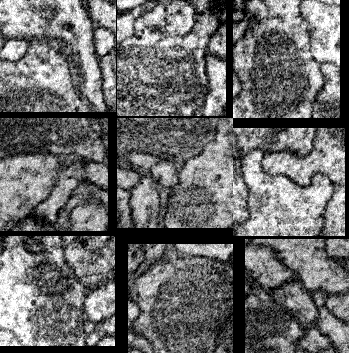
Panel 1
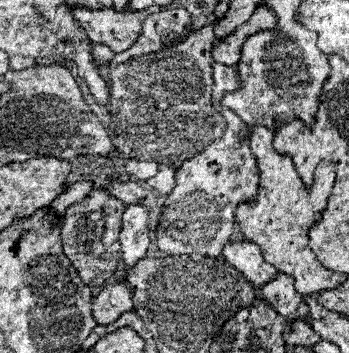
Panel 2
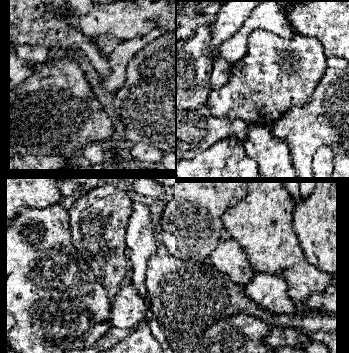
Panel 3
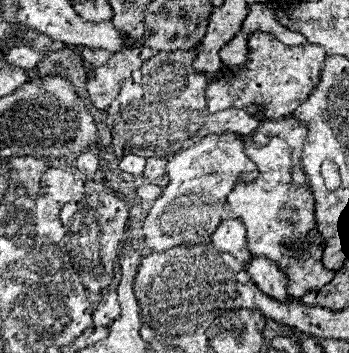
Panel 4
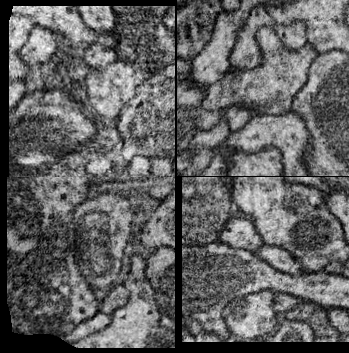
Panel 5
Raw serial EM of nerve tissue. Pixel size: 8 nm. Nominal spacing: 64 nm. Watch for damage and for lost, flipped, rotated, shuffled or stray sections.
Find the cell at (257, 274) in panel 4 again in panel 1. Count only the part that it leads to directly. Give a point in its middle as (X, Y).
(298, 302)

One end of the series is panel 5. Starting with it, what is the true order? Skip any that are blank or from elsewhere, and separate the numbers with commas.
5, 4, 3, 2, 1

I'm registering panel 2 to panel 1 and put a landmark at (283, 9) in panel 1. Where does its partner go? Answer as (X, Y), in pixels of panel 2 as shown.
(290, 6)

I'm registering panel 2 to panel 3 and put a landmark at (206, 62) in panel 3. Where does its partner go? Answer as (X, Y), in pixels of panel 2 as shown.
(204, 69)

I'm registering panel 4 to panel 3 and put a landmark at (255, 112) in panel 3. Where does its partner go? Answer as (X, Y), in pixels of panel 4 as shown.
(257, 110)

